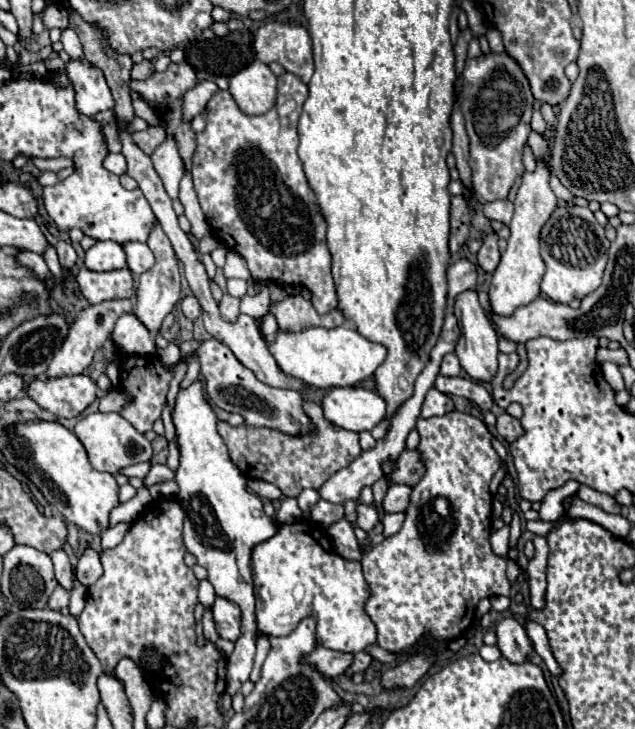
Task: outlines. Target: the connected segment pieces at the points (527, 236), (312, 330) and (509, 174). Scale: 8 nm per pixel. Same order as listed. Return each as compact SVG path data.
M536 159L536 169L532 173L522 175L522 185L516 193L514 201L514 217L510 221L510 237L508 237L508 247L502 253L502 259L492 273L490 281L490 303L492 311L498 315L512 315L512 311L524 303L530 303L540 295L540 281L546 271L546 265L540 257L540 229L544 223L550 219L552 211L556 209L556 195L550 189L550 161L548 159Z
M347 320L340 327L326 329L326 327L308 327L304 331L276 331L274 343L268 343L268 351L274 355L278 369L302 383L318 389L328 387L348 387L356 385L364 379L370 379L374 371L386 357L386 349L378 343L364 339L352 321Z
M480 55L466 61L462 113L466 117L466 133L470 137L472 189L480 205L506 199L516 177L524 173L522 147L530 133L530 115L534 97L526 75L508 55Z

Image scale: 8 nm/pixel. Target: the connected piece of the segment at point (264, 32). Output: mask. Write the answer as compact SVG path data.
M268 21L254 35L254 53L262 63L280 63L304 83L312 77L312 41L302 25Z

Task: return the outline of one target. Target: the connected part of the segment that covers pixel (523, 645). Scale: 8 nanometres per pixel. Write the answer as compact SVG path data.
M502 619L496 625L498 635L498 649L502 657L506 657L512 663L526 663L530 651L534 649L530 637L526 635L526 629L516 619Z

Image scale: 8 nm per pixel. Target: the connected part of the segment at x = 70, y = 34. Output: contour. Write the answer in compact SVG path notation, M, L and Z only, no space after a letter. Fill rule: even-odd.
M64 29L62 33L62 43L64 43L64 51L78 61L84 61L84 51L82 51L82 43L78 39L78 35L72 29Z

